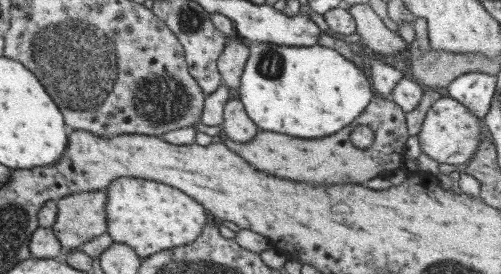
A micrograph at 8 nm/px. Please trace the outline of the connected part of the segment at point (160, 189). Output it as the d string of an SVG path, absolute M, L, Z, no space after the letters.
M116 178L106 186L106 233L114 243L124 243L145 258L168 247L178 247L192 241L206 223L204 207L200 207L182 191L164 183L146 179Z

